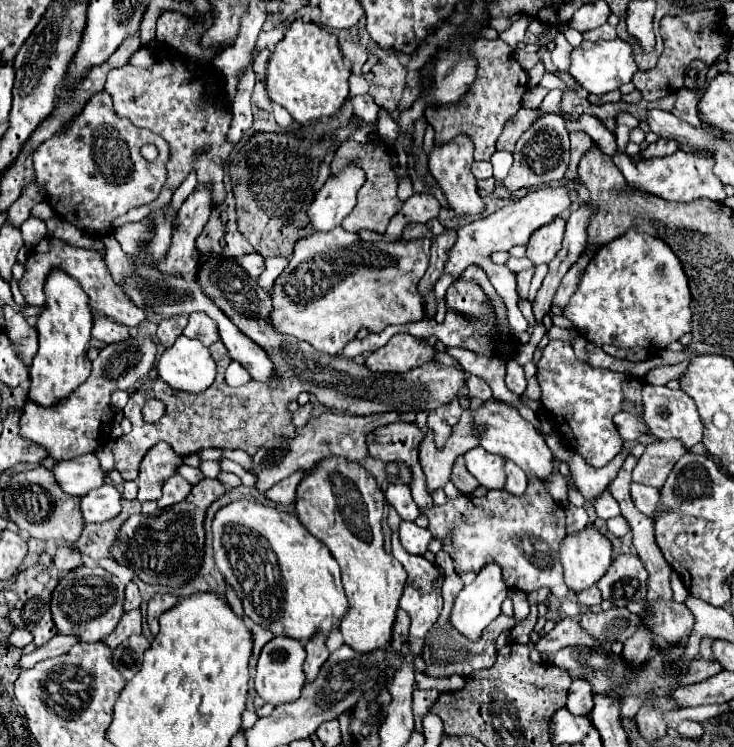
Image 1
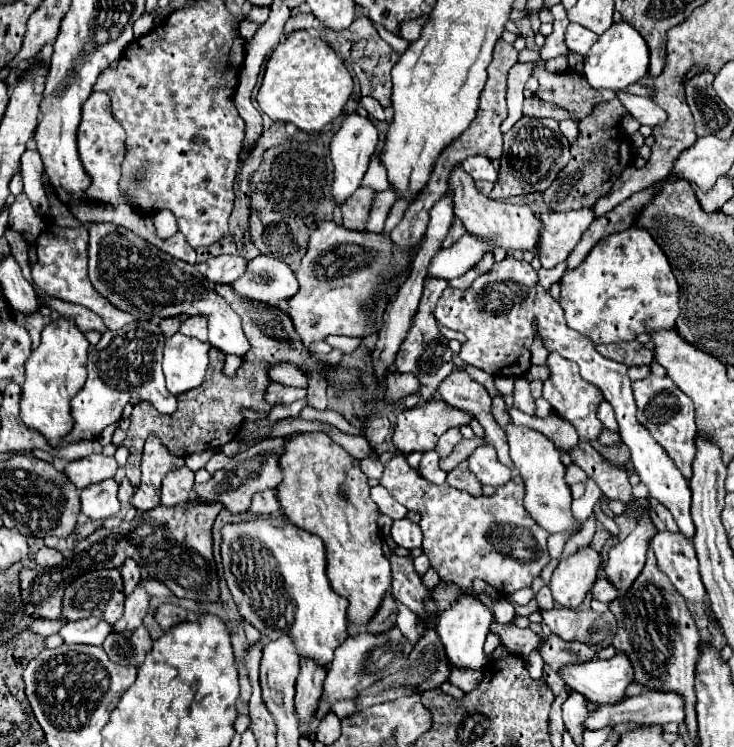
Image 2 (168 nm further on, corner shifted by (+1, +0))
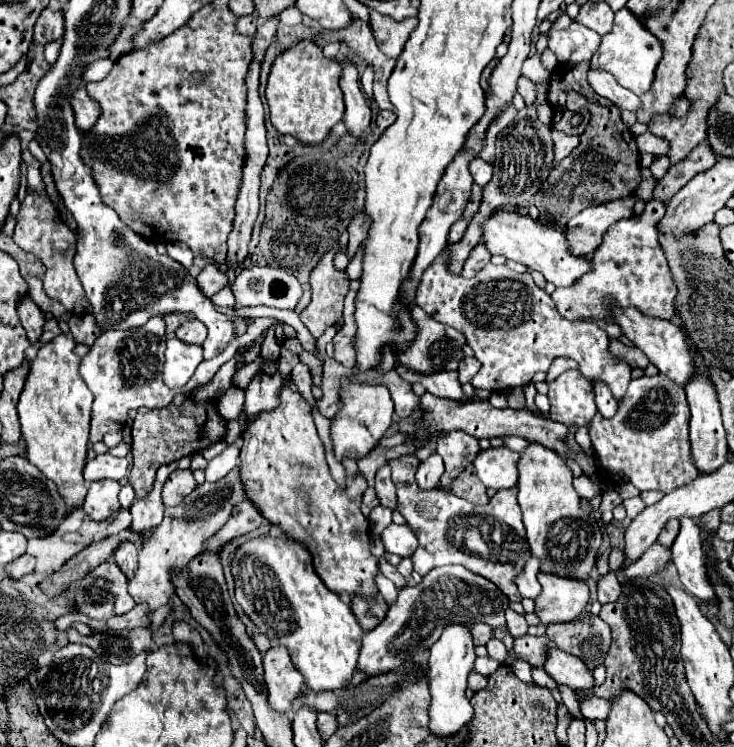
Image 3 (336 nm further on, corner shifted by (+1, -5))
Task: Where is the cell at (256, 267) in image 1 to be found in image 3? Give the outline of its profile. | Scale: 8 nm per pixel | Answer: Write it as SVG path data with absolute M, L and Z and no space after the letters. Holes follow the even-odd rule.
M207 264L201 270L201 274L195 278L195 282L197 282L197 286L201 286L201 292L207 298L211 298L215 292L219 292L227 284L227 276L225 276L225 272L221 268L217 268L213 264Z

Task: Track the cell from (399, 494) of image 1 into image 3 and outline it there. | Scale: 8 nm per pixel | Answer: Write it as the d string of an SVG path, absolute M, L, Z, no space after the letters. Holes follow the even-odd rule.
M377 506L371 510L369 514L369 524L371 524L371 530L375 534L381 534L381 530L385 530L389 524L391 524L391 508L385 508L385 506Z

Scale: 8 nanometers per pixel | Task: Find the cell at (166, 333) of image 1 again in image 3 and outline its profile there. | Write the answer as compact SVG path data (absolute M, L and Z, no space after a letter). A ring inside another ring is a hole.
M165 314L165 324L167 324L167 334L173 336L173 332L185 322L191 320L193 314Z

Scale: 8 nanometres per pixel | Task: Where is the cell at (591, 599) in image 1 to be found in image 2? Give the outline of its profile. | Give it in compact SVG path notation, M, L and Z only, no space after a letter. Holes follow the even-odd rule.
M599 577L591 589L591 597L601 603L611 603L617 597L617 591L613 585L609 585L609 581L605 577Z

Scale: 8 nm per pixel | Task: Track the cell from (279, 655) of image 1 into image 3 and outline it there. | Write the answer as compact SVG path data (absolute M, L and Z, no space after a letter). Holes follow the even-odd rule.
M283 646L269 648L263 658L265 684L269 690L269 704L279 712L291 712L291 702L301 694L305 678L293 666L289 652Z

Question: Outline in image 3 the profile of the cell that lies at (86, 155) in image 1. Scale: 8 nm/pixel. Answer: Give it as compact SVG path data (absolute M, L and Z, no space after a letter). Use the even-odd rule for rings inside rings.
M81 86L81 90L77 90L77 94L73 94L73 114L75 114L75 122L77 122L77 128L83 132L83 130L89 130L99 114L101 114L101 108L99 104L87 96L85 92L85 86Z

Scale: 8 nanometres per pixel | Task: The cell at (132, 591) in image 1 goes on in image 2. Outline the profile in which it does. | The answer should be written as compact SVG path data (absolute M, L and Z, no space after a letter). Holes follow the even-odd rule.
M127 559L121 567L121 577L123 577L123 585L125 585L125 595L133 593L133 589L137 587L139 579L141 579L141 573L139 573L139 567L133 559Z

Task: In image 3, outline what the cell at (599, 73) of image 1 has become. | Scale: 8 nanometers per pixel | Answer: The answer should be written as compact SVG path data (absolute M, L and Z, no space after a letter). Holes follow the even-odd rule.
M621 8L615 14L615 26L613 26L613 30L603 36L597 54L591 58L591 68L605 68L605 70L609 70L617 78L617 82L621 86L625 86L633 94L641 96L653 84L653 74L655 74L655 68L657 68L657 62L661 62L661 54L663 54L661 40L657 36L653 36L633 16L631 10Z

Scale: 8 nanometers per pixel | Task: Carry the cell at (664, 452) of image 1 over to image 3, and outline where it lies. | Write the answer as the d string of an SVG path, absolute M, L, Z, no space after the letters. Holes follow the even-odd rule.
M635 496L635 498L629 498L629 500L623 500L623 506L627 510L627 518L633 520L645 508L645 502L641 500L641 496Z

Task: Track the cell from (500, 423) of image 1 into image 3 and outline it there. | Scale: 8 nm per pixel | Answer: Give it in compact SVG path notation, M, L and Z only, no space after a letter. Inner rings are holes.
M531 444L521 454L517 490L531 556L541 560L539 570L545 574L587 580L595 566L603 532L597 528L593 516L583 512L581 498L571 482L573 472L557 452L541 444Z

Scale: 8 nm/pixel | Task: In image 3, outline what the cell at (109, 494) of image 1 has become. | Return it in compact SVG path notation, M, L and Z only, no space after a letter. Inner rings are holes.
M99 480L89 486L83 510L93 518L93 520L107 520L111 514L115 514L121 504L119 504L119 494L121 484L115 480Z

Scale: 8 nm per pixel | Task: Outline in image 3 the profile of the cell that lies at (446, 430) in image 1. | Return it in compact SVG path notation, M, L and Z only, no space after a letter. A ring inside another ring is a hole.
M453 432L453 434L445 434L439 442L435 452L443 458L445 462L445 472L437 482L437 490L445 490L451 492L451 484L453 478L457 478L457 474L461 474L461 470L465 470L465 466L469 466L473 462L473 458L481 452L479 440L465 434L465 432Z

